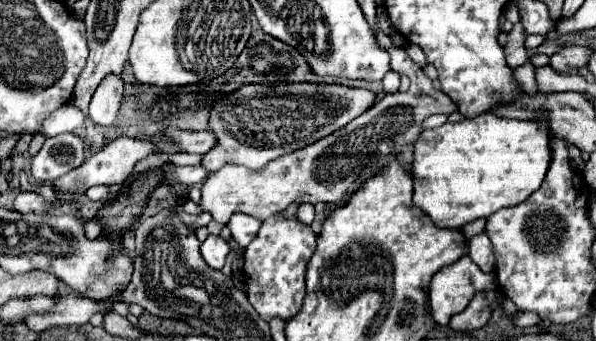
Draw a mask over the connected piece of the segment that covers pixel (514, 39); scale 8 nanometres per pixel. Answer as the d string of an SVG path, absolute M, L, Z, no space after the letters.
M520 23L514 25L514 29L508 33L508 41L504 45L504 53L506 53L506 61L512 69L520 67L526 63L526 47L524 47L524 31L520 27Z

